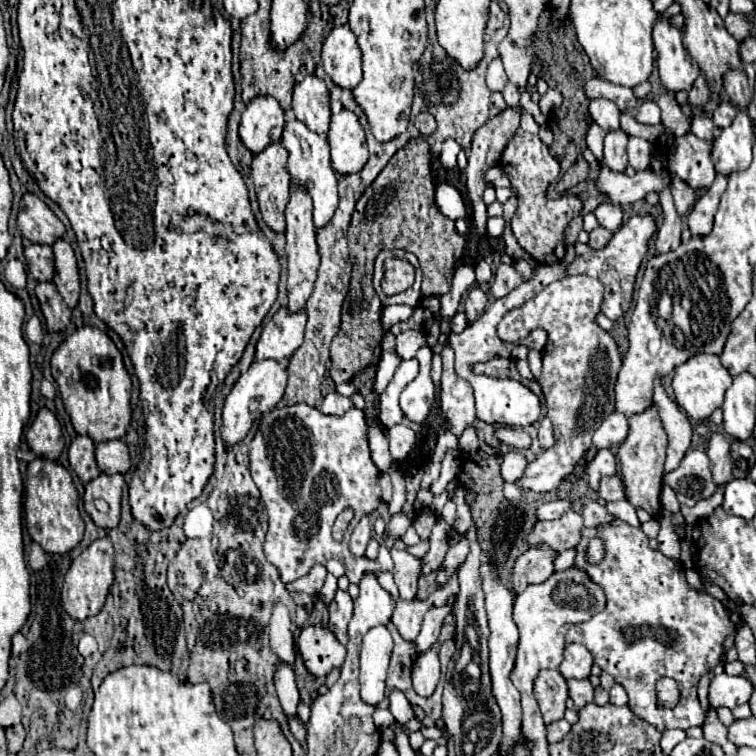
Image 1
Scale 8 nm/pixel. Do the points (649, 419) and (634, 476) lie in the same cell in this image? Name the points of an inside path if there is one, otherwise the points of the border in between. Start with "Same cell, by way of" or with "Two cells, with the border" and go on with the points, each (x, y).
Same cell, by way of (643, 449)

